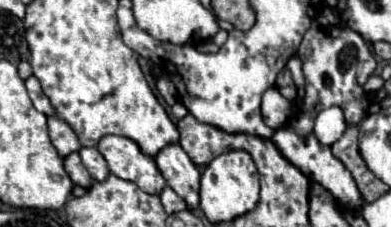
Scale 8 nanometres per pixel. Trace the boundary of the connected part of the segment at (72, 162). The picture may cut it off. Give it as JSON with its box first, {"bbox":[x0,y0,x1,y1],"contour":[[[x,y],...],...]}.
{"bbox":[64,154,92,190],"contour":[[[70,154],[68,158],[64,158],[64,168],[66,168],[66,172],[68,172],[68,176],[72,178],[74,184],[78,184],[78,186],[82,186],[86,190],[90,188],[92,176],[84,168],[84,164],[80,162],[80,156],[78,154]]]}

